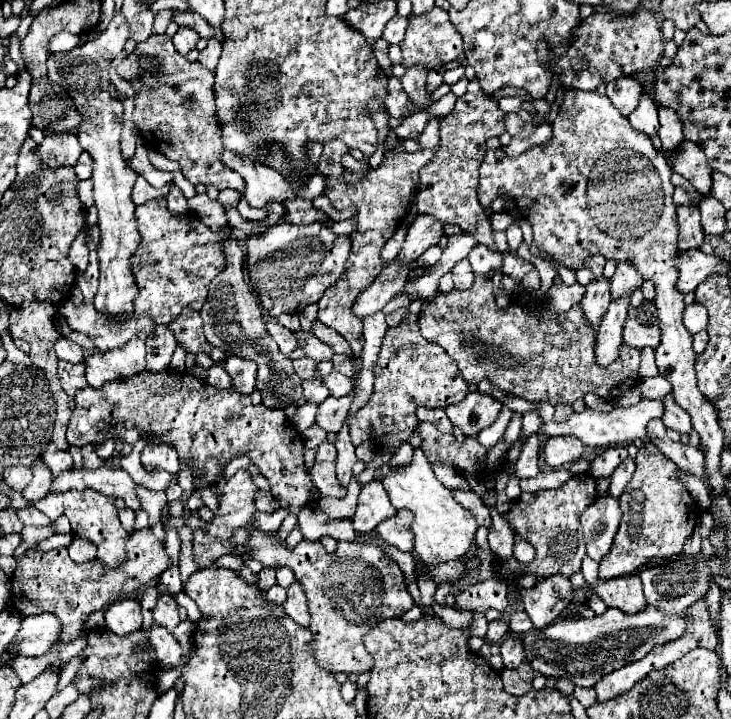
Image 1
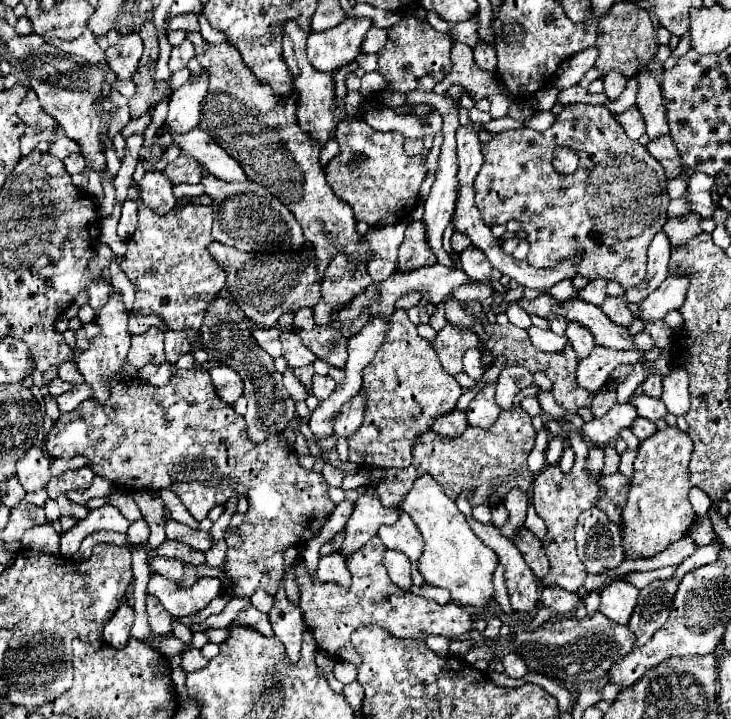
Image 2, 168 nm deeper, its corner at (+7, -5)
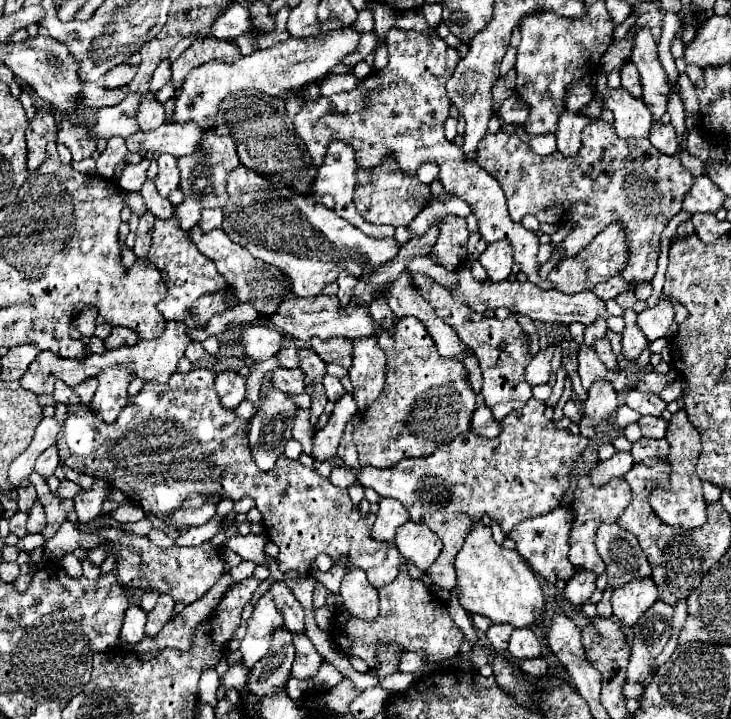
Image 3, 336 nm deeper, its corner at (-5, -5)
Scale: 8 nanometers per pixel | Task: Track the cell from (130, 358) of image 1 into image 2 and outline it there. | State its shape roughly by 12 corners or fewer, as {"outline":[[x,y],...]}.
{"outline":[[88,383],[56,399],[60,413],[76,409],[92,397]]}

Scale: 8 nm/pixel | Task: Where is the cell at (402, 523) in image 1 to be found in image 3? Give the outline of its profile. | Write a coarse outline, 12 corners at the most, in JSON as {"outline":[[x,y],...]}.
{"outline":[[426,525],[396,529],[396,547],[426,571],[442,541]]}

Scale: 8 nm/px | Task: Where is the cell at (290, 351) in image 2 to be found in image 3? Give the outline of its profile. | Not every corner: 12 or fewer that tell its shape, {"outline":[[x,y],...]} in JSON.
{"outline":[[286,337],[276,357],[286,369],[300,365],[296,339]]}

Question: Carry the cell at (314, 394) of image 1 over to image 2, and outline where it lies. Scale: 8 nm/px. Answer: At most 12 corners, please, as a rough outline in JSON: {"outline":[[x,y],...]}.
{"outline":[[286,369],[284,387],[294,401],[306,401],[308,391],[296,381],[292,369]]}

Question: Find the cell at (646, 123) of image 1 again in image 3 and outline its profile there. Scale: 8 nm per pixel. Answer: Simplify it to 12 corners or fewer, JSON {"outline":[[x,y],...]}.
{"outline":[[596,81],[620,137],[648,137],[654,117],[626,89]]}

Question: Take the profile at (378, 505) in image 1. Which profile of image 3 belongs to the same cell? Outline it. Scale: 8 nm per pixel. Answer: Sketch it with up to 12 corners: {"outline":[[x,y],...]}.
{"outline":[[380,499],[372,525],[376,541],[394,541],[394,531],[408,521],[396,499]]}

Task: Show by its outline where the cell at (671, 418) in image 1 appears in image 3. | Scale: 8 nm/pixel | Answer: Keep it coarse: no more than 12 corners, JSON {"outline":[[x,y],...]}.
{"outline":[[626,393],[626,405],[640,415],[660,417],[666,403],[656,393]]}

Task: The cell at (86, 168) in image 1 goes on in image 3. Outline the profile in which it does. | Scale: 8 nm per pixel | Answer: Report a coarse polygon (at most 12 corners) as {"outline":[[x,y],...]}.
{"outline":[[70,121],[58,125],[64,143],[74,161],[94,157],[96,143],[90,131]]}

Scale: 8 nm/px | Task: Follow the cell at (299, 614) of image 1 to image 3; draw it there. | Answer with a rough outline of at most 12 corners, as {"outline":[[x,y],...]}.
{"outline":[[292,633],[296,649],[292,675],[314,677],[320,653],[304,633]]}

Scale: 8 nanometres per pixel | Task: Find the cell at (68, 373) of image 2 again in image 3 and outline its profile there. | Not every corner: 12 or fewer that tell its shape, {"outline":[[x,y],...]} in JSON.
{"outline":[[96,377],[74,385],[82,405],[90,405],[96,385]]}

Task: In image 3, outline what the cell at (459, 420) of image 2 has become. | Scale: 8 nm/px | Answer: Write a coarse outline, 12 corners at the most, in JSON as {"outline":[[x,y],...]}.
{"outline":[[486,405],[476,407],[472,431],[482,437],[496,437],[500,423]]}

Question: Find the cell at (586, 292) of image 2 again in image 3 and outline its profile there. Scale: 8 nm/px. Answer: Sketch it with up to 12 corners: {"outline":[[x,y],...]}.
{"outline":[[632,291],[616,297],[622,309],[634,309],[638,313],[648,307],[646,301],[636,299]]}

